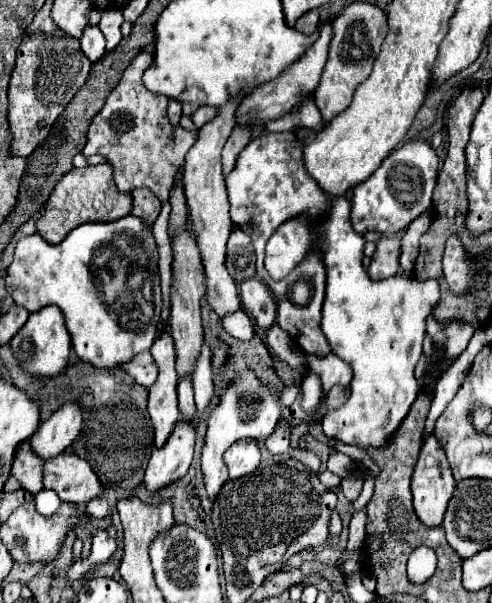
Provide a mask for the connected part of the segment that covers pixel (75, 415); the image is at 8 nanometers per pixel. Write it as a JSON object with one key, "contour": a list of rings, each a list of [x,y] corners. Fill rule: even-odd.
{"contour":[[[66,403],[48,421],[44,421],[38,433],[30,439],[32,451],[40,459],[50,459],[66,451],[82,429],[82,413],[76,403]]]}

